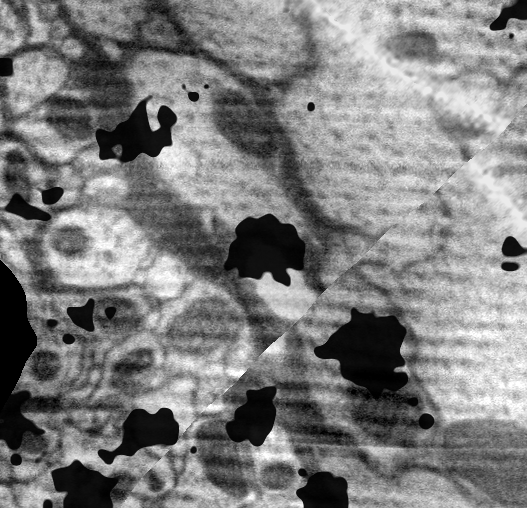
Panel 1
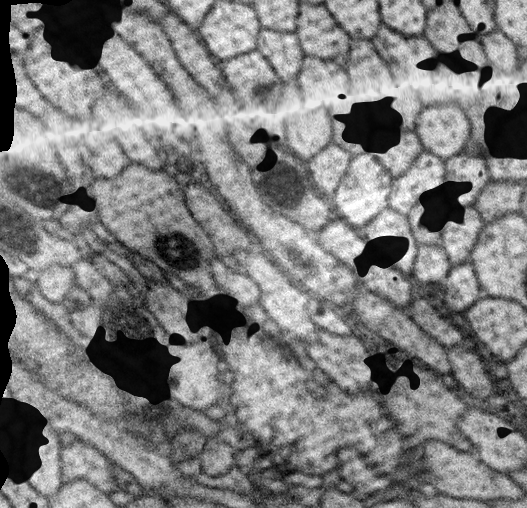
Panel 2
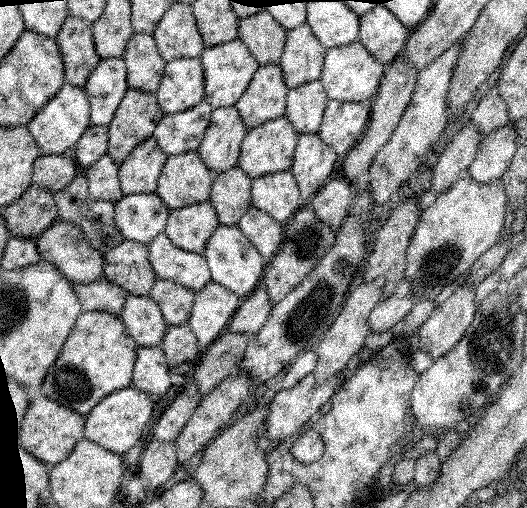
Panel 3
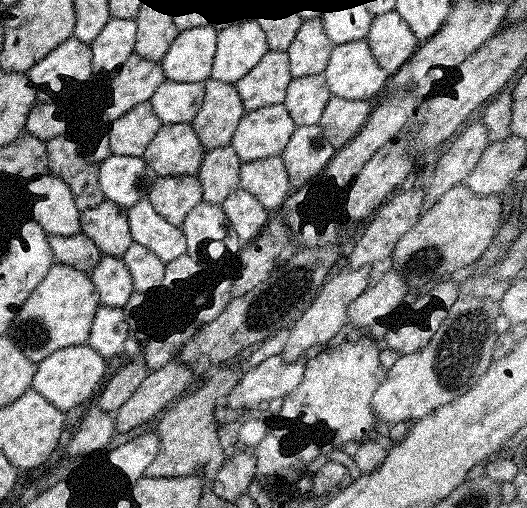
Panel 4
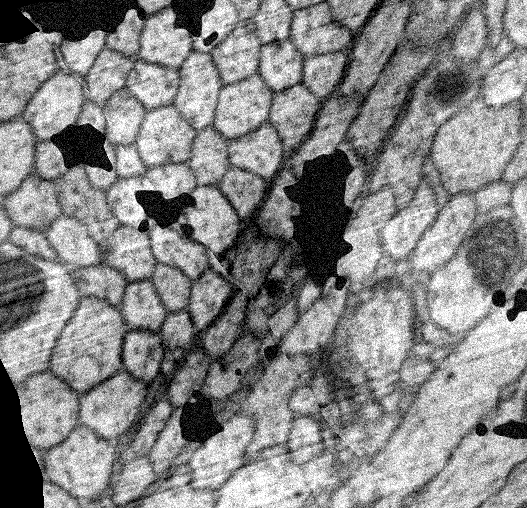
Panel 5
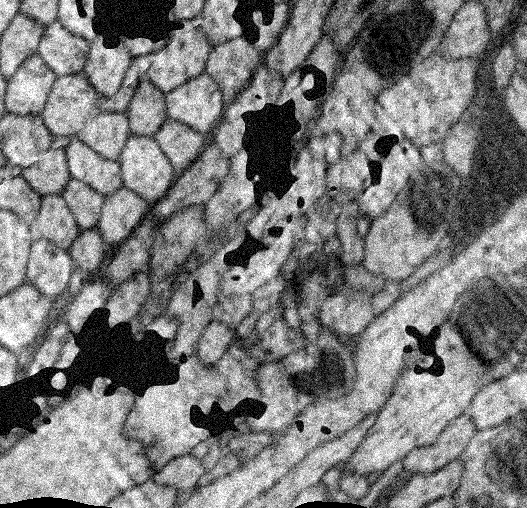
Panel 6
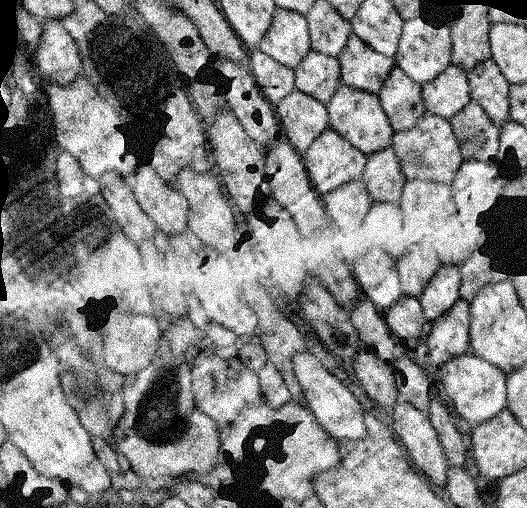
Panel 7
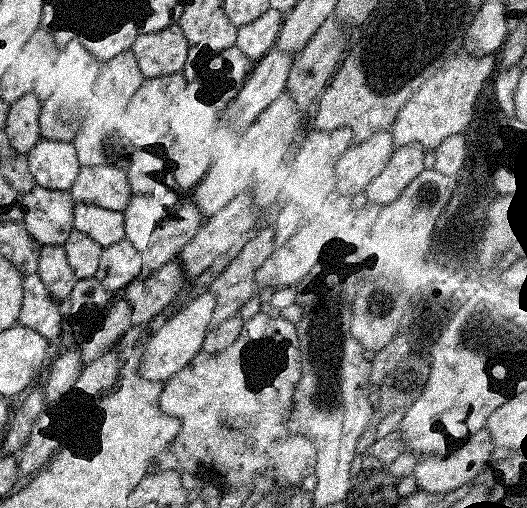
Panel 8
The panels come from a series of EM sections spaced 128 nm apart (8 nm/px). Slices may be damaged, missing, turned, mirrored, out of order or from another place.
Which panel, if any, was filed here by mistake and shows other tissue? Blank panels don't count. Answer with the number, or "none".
1

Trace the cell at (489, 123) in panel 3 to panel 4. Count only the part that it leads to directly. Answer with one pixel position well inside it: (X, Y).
(497, 118)

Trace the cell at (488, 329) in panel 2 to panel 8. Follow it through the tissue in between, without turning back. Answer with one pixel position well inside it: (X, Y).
(7, 363)

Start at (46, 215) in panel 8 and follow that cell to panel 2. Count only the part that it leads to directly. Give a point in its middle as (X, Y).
(465, 176)

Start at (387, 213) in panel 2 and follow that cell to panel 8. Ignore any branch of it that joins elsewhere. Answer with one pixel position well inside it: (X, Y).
(120, 263)

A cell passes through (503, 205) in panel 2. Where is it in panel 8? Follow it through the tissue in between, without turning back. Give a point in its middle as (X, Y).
(12, 240)

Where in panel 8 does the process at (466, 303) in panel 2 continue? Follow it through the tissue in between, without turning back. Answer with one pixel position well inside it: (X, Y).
(40, 310)

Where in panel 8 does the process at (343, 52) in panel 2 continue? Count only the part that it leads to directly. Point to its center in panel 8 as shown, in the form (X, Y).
(159, 54)

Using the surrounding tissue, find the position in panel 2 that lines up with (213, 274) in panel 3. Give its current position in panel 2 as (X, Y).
(388, 205)

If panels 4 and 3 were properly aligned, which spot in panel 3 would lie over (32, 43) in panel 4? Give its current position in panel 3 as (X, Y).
(20, 103)

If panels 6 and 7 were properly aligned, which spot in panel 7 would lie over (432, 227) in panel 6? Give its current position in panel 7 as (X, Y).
(86, 269)

